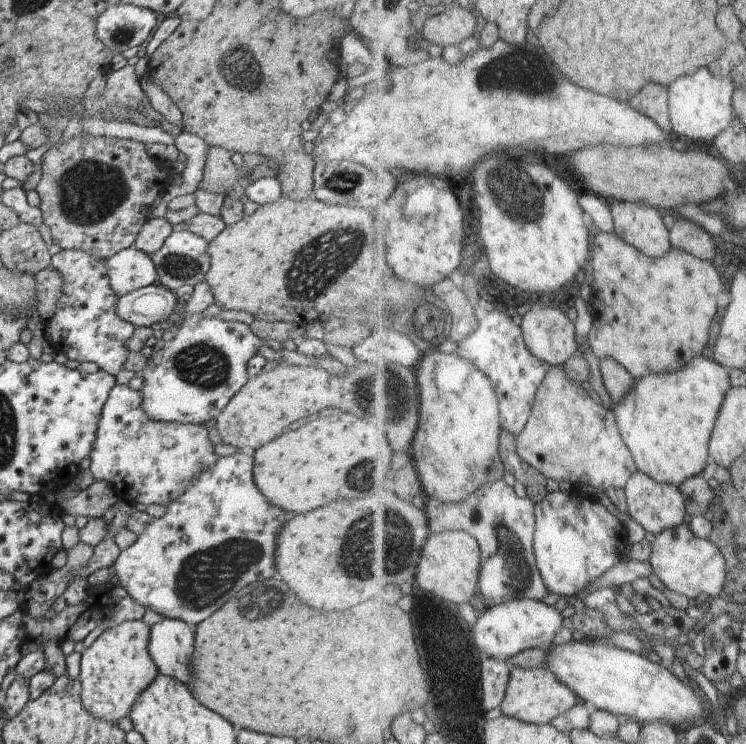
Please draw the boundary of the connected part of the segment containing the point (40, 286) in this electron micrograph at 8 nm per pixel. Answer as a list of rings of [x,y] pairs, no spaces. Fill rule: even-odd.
[[[52,264],[34,275],[36,278],[36,290],[38,290],[38,310],[41,320],[46,322],[52,318],[56,309],[58,299],[62,295],[63,279]]]

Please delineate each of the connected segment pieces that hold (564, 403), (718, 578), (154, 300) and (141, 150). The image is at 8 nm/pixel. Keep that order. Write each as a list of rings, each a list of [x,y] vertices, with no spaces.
[[[566,364],[553,365],[540,387],[532,418],[519,436],[519,452],[546,478],[581,482],[606,491],[627,487],[639,471],[635,452],[624,438],[616,411],[594,400],[589,385],[568,374]]]
[[[691,523],[682,524],[680,528],[671,528],[656,537],[650,560],[656,566],[657,576],[667,588],[681,592],[697,603],[701,603],[705,597],[724,595],[730,566],[723,549],[713,539],[698,536]]]
[[[159,282],[118,297],[116,314],[135,327],[150,327],[168,321],[174,312],[177,295]]]
[[[83,132],[80,135],[74,136],[72,139],[55,144],[41,156],[42,176],[36,186],[36,192],[40,196],[40,210],[42,211],[44,229],[48,239],[58,244],[62,249],[80,248],[92,256],[98,256],[98,258],[109,259],[114,254],[118,254],[121,250],[133,246],[135,244],[136,237],[140,232],[142,226],[148,219],[148,208],[151,206],[160,193],[163,193],[167,186],[170,184],[170,176],[173,174],[169,169],[167,171],[161,170],[154,162],[155,158],[151,157],[147,152],[146,144],[138,142],[132,139],[118,139],[114,137],[104,137],[89,135]]]

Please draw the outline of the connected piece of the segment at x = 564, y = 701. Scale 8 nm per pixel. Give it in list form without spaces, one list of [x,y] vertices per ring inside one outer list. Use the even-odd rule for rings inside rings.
[[[547,666],[539,669],[515,667],[509,693],[502,710],[508,716],[543,725],[552,723],[553,720],[582,702],[584,700],[580,694],[574,692],[568,684],[564,684],[563,680],[558,680],[558,676],[552,670],[548,670]]]

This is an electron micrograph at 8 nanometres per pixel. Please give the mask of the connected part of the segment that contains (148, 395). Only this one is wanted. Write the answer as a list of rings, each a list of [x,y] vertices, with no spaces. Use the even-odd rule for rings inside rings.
[[[202,313],[192,314],[192,316],[185,316],[182,318],[182,322],[178,325],[178,330],[174,327],[174,338],[172,340],[166,341],[164,346],[152,354],[152,358],[147,359],[146,364],[144,364],[142,374],[144,378],[144,386],[140,390],[142,394],[142,408],[146,412],[146,416],[150,420],[156,420],[156,422],[178,422],[178,424],[203,424],[210,420],[214,420],[220,416],[220,412],[226,408],[226,405],[232,397],[248,382],[249,376],[246,372],[246,364],[250,358],[252,358],[260,346],[264,343],[261,339],[250,330],[250,327],[244,323],[239,322],[228,322],[226,320],[218,320],[218,318],[213,318],[213,316],[202,316]]]

